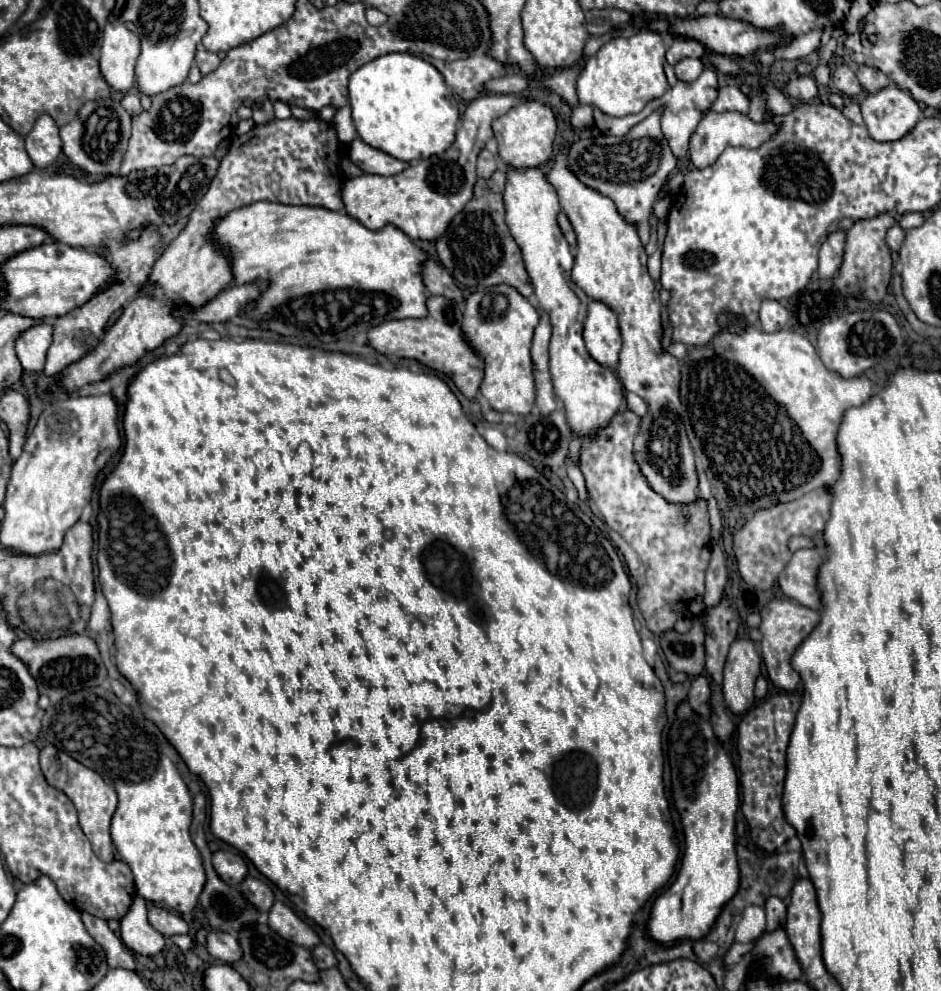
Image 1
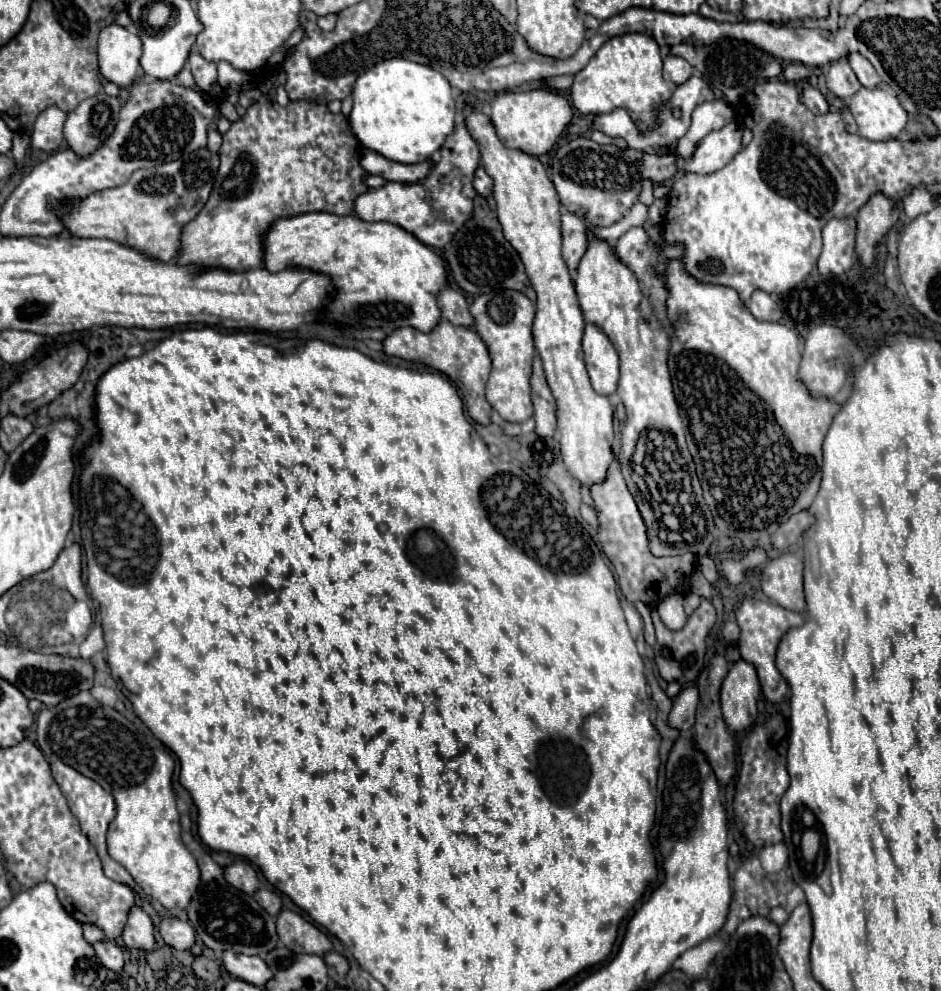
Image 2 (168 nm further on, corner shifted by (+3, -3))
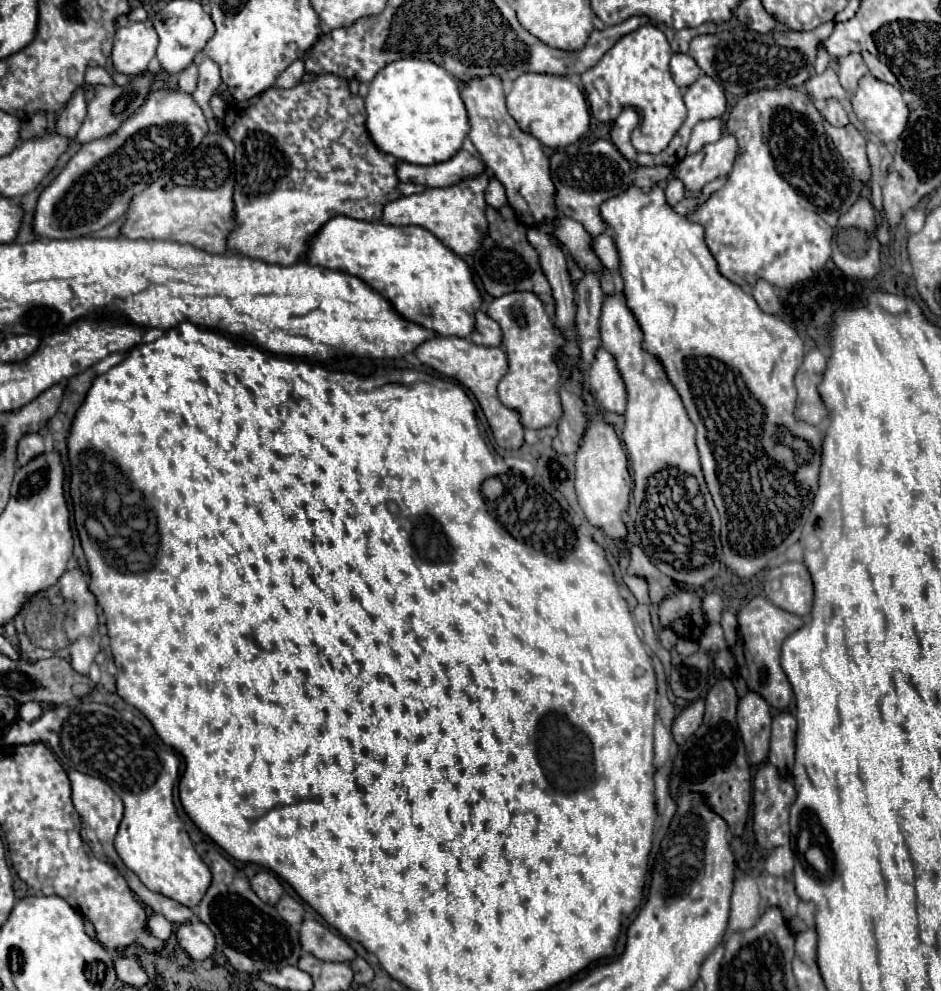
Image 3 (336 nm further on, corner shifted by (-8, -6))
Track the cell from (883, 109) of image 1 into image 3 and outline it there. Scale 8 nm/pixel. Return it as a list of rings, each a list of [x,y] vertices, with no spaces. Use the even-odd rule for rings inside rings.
[[[872,75],[860,79],[860,87],[852,97],[852,107],[866,129],[884,143],[896,143],[900,139],[910,115],[902,93]]]

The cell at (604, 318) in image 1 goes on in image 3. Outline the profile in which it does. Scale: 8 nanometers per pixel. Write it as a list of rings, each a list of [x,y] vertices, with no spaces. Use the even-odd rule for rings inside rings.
[[[598,347],[592,367],[588,371],[588,383],[596,405],[604,411],[626,411],[626,385],[616,367],[616,359],[604,347]]]

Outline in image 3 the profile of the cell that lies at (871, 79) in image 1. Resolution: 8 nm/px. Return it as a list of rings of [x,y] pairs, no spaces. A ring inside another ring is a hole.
[[[864,51],[864,53],[862,53],[862,57],[864,57],[864,61],[866,61],[866,65],[868,65],[870,73],[872,73],[876,79],[880,79],[880,81],[884,81],[884,83],[890,83],[890,85],[900,87],[900,85],[898,85],[898,79],[892,75],[892,71],[890,71],[884,63],[880,63],[880,59],[876,59],[876,57],[874,57],[874,55],[870,55],[868,51]]]

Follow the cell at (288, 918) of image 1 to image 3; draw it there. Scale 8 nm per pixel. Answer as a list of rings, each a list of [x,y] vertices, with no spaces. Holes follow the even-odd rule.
[[[304,919],[300,925],[300,945],[306,953],[320,961],[352,961],[354,949],[328,927],[314,919]]]

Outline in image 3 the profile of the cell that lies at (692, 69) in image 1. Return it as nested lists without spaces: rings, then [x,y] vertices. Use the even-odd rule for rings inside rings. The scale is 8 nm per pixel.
[[[682,53],[672,55],[670,71],[672,71],[674,83],[676,83],[680,89],[690,87],[690,85],[698,79],[698,75],[700,75],[700,67],[698,67],[698,63],[696,63],[690,55],[682,55]]]

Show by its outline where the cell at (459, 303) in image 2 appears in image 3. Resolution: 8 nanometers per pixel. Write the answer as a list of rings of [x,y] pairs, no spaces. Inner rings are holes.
[[[476,311],[476,327],[470,333],[470,341],[478,343],[478,345],[500,345],[502,343],[502,331],[498,327],[496,321],[492,321],[486,313]]]

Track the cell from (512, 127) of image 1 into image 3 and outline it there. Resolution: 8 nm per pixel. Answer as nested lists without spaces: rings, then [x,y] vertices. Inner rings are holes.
[[[524,73],[514,81],[512,93],[506,97],[506,103],[510,115],[514,117],[514,121],[518,121],[518,127],[550,149],[562,149],[578,141],[590,125],[590,113],[584,93],[578,85],[568,81],[568,77]]]

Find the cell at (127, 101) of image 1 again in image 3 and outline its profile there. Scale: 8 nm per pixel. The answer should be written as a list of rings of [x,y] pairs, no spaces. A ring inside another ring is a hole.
[[[90,67],[86,71],[86,83],[88,85],[114,85],[114,79],[110,77],[110,73],[102,67]]]

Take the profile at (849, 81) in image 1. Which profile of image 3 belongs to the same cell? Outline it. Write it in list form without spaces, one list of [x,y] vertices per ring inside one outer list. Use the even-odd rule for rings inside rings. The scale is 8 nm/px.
[[[850,53],[844,59],[838,59],[838,77],[840,77],[840,85],[854,93],[858,89],[858,81],[868,73],[866,63],[862,61],[860,53]]]

